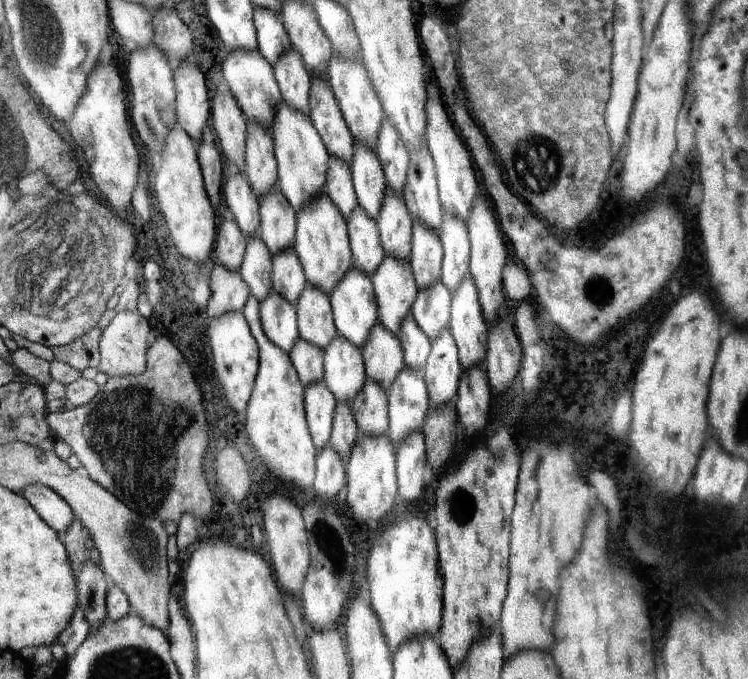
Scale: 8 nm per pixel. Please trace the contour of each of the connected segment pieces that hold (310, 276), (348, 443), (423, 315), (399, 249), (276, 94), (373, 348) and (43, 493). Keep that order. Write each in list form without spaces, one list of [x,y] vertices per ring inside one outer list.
[[[325,191],[316,200],[306,204],[306,208],[295,213],[296,234],[293,248],[300,259],[305,279],[314,285],[314,288],[321,290],[328,296],[328,293],[334,290],[335,285],[354,266],[347,220]]]
[[[337,402],[329,446],[336,450],[336,454],[342,458],[342,461],[345,462],[350,456],[359,434],[359,428],[354,420],[351,405],[346,404],[346,402]]]
[[[441,282],[420,289],[411,308],[411,316],[430,341],[443,332],[450,332],[451,292]]]
[[[386,188],[379,211],[376,222],[385,254],[409,262],[413,220],[403,196]]]
[[[236,48],[230,51],[222,64],[222,73],[228,90],[237,100],[246,121],[256,122],[272,133],[272,122],[283,98],[270,62],[258,50]]]
[[[376,324],[370,338],[362,348],[362,356],[367,378],[388,388],[406,364],[399,338],[382,325]]]
[[[36,483],[21,490],[21,495],[28,500],[32,508],[58,534],[65,532],[75,519],[70,505],[50,487]]]

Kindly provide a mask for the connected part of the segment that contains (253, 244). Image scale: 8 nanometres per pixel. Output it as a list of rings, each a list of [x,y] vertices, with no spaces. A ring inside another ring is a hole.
[[[258,233],[248,238],[239,273],[246,281],[250,295],[257,298],[259,302],[263,301],[273,290],[271,257],[271,252]]]

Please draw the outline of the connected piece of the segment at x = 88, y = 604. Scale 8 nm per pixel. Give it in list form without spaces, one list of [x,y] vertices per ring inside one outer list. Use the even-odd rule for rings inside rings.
[[[90,560],[83,564],[77,576],[77,606],[86,615],[94,630],[107,616],[106,593],[109,579],[100,565],[95,566]]]

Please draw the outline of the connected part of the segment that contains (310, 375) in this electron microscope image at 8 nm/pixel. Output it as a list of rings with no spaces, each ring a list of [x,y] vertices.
[[[299,338],[291,348],[289,357],[303,387],[323,378],[322,349]]]

